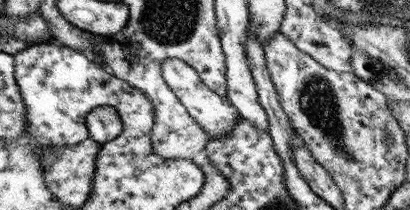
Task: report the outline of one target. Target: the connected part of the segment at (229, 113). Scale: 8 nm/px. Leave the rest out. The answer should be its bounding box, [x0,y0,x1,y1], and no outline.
[162,58,241,139]

